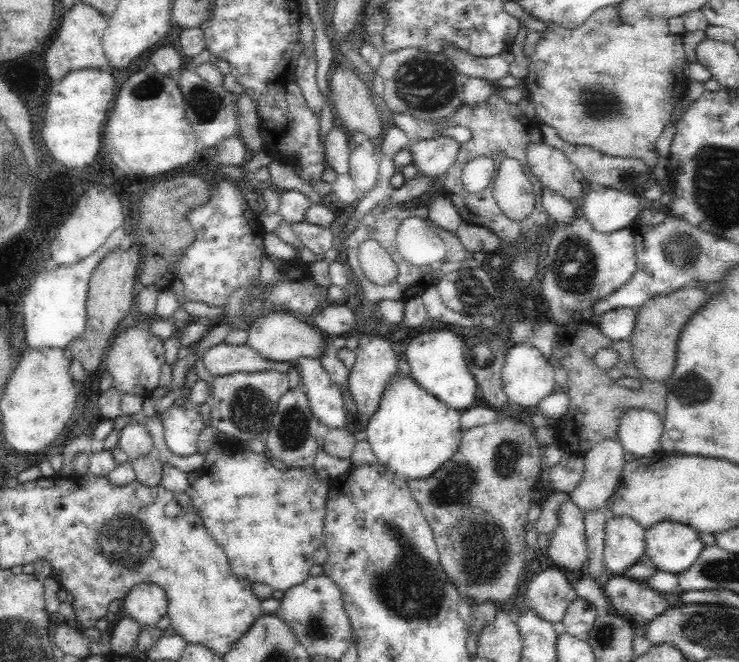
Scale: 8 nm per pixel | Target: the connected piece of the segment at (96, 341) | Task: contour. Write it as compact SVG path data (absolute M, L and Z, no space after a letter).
M133 244L127 250L116 249L107 254L92 273L86 298L85 331L67 344L67 354L79 359L86 372L95 372L102 362L102 355L110 345L110 338L118 328L118 322L129 314L134 297L134 280L142 262L141 247Z

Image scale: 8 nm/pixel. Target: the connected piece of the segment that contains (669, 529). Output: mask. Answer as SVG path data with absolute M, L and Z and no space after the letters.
M674 521L658 522L644 530L645 555L657 570L681 573L696 562L705 548L698 531Z

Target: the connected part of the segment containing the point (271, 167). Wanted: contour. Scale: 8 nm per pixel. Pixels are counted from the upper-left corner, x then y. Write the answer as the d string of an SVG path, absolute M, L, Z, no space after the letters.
M273 159L267 167L270 173L270 179L279 191L298 190L309 197L312 203L321 204L323 196L315 191L309 183L304 182L302 178L295 174L291 165Z

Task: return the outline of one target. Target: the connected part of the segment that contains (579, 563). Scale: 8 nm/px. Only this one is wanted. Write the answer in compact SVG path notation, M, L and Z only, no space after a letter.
M572 500L558 508L558 526L550 536L549 556L558 568L574 572L586 571L588 552L584 517L580 507Z

